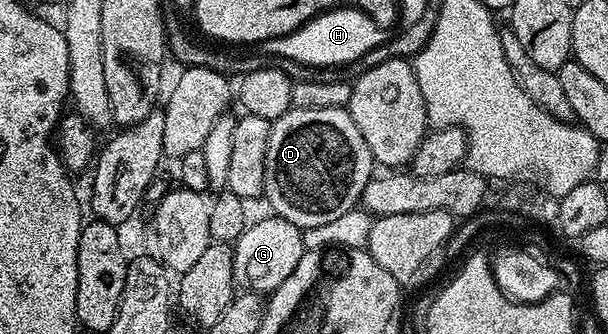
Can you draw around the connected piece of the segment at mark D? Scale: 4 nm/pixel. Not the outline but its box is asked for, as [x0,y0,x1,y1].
[265,106,375,227]

